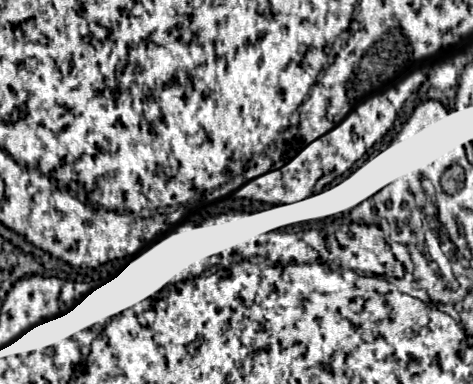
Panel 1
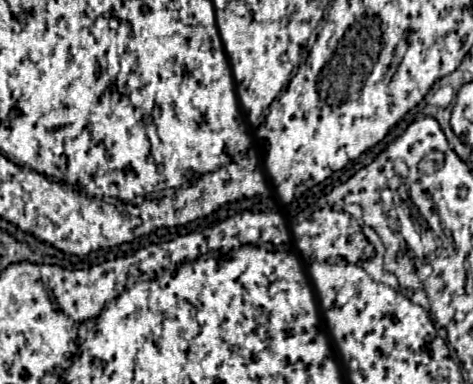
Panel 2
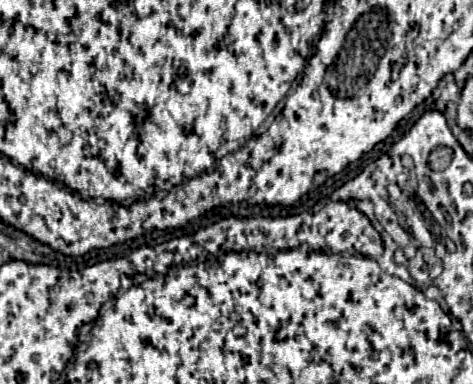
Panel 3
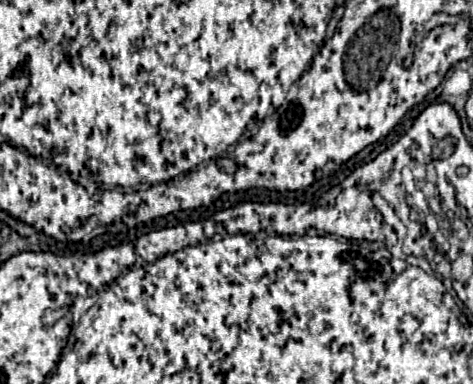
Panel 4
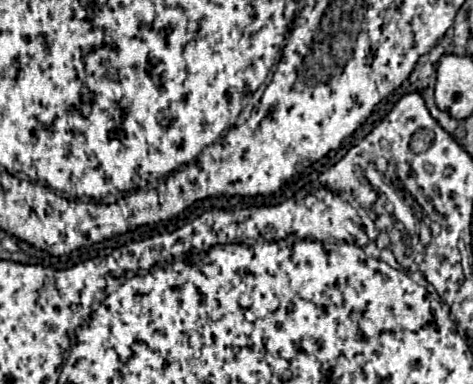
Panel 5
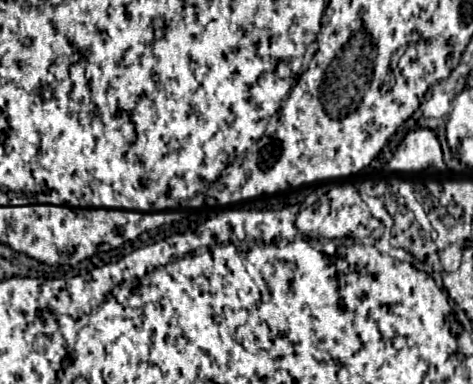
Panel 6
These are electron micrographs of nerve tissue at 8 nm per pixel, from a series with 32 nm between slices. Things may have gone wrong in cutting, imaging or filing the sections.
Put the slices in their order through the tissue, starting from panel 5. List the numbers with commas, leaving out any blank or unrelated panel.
5, 3, 2, 1, 6, 4

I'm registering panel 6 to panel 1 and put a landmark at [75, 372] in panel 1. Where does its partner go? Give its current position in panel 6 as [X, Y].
[65, 363]

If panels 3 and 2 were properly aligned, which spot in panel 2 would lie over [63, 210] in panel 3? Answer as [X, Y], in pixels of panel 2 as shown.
[70, 207]

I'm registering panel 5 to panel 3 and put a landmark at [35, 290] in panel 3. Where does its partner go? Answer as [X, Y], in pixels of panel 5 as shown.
[22, 293]

